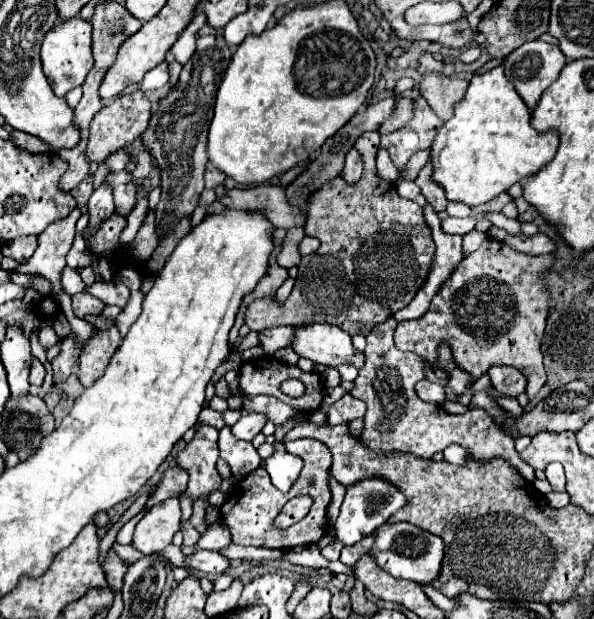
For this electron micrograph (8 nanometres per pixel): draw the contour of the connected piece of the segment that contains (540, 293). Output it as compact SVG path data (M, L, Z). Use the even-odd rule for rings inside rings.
M486 238L476 252L462 258L450 278L440 286L422 318L398 324L394 334L396 348L416 352L428 360L428 352L434 350L440 340L446 340L452 346L454 360L476 378L486 372L488 364L518 368L528 378L526 390L530 398L534 398L546 382L540 344L550 308L550 290L542 284L542 274L550 270L554 260L554 254L530 256L502 240ZM496 322L514 324L504 334L494 336Z

